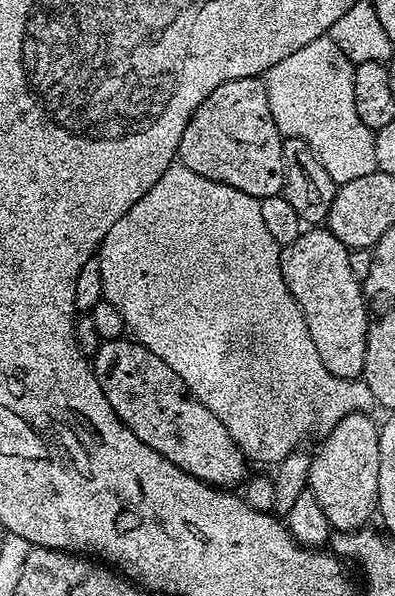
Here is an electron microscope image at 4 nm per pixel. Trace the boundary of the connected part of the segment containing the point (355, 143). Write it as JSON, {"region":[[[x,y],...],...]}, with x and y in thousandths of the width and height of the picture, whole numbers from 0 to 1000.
{"region":[[[823,59],[780,70],[780,77],[759,77],[749,91],[729,91],[729,97],[699,104],[699,111],[668,122],[678,178],[699,211],[716,230],[759,232],[790,243],[800,260],[815,267],[820,285],[830,285],[830,299],[841,299],[848,312],[957,287],[947,221],[922,211],[922,205],[911,205],[911,191],[901,191],[901,158],[891,158],[896,111],[861,84],[861,77],[851,77],[833,59]]]}

